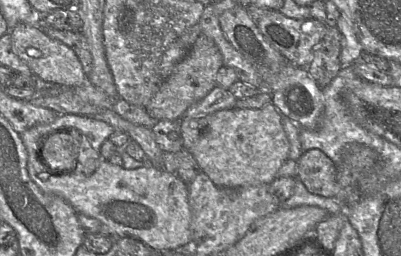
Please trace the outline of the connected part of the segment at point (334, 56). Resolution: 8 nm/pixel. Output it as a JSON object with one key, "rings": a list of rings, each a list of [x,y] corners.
{"rings":[[[328,27],[308,67],[309,75],[320,88],[328,86],[341,70],[340,53],[341,33],[337,27]]]}

